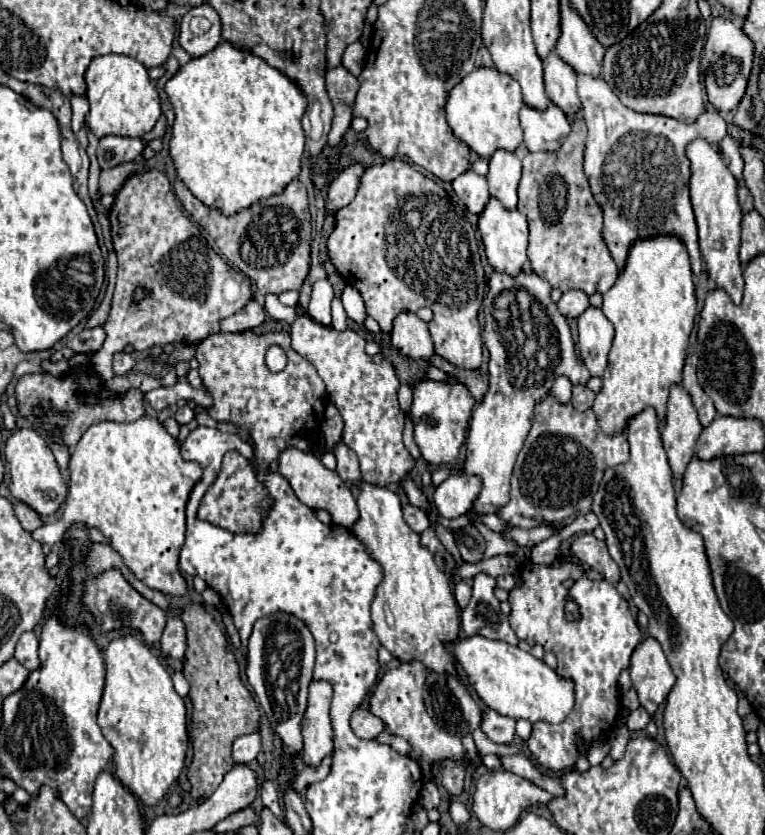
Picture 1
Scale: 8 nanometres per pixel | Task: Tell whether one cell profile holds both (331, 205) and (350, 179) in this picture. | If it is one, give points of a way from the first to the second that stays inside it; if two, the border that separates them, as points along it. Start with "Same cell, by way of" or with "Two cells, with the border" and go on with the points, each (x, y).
Same cell, by way of (338, 190)

